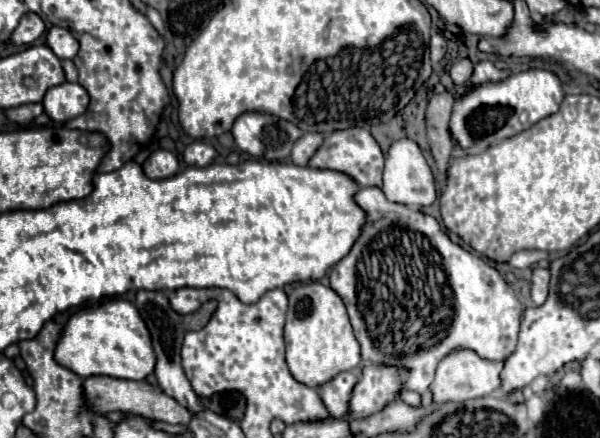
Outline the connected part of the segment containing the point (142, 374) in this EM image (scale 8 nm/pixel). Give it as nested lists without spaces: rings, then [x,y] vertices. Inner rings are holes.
[[[110,298],[104,304],[86,306],[76,312],[60,338],[54,358],[60,366],[70,368],[82,378],[88,376],[112,376],[126,380],[146,380],[156,366],[156,354],[152,348],[150,332],[138,314],[138,308],[124,298]]]

